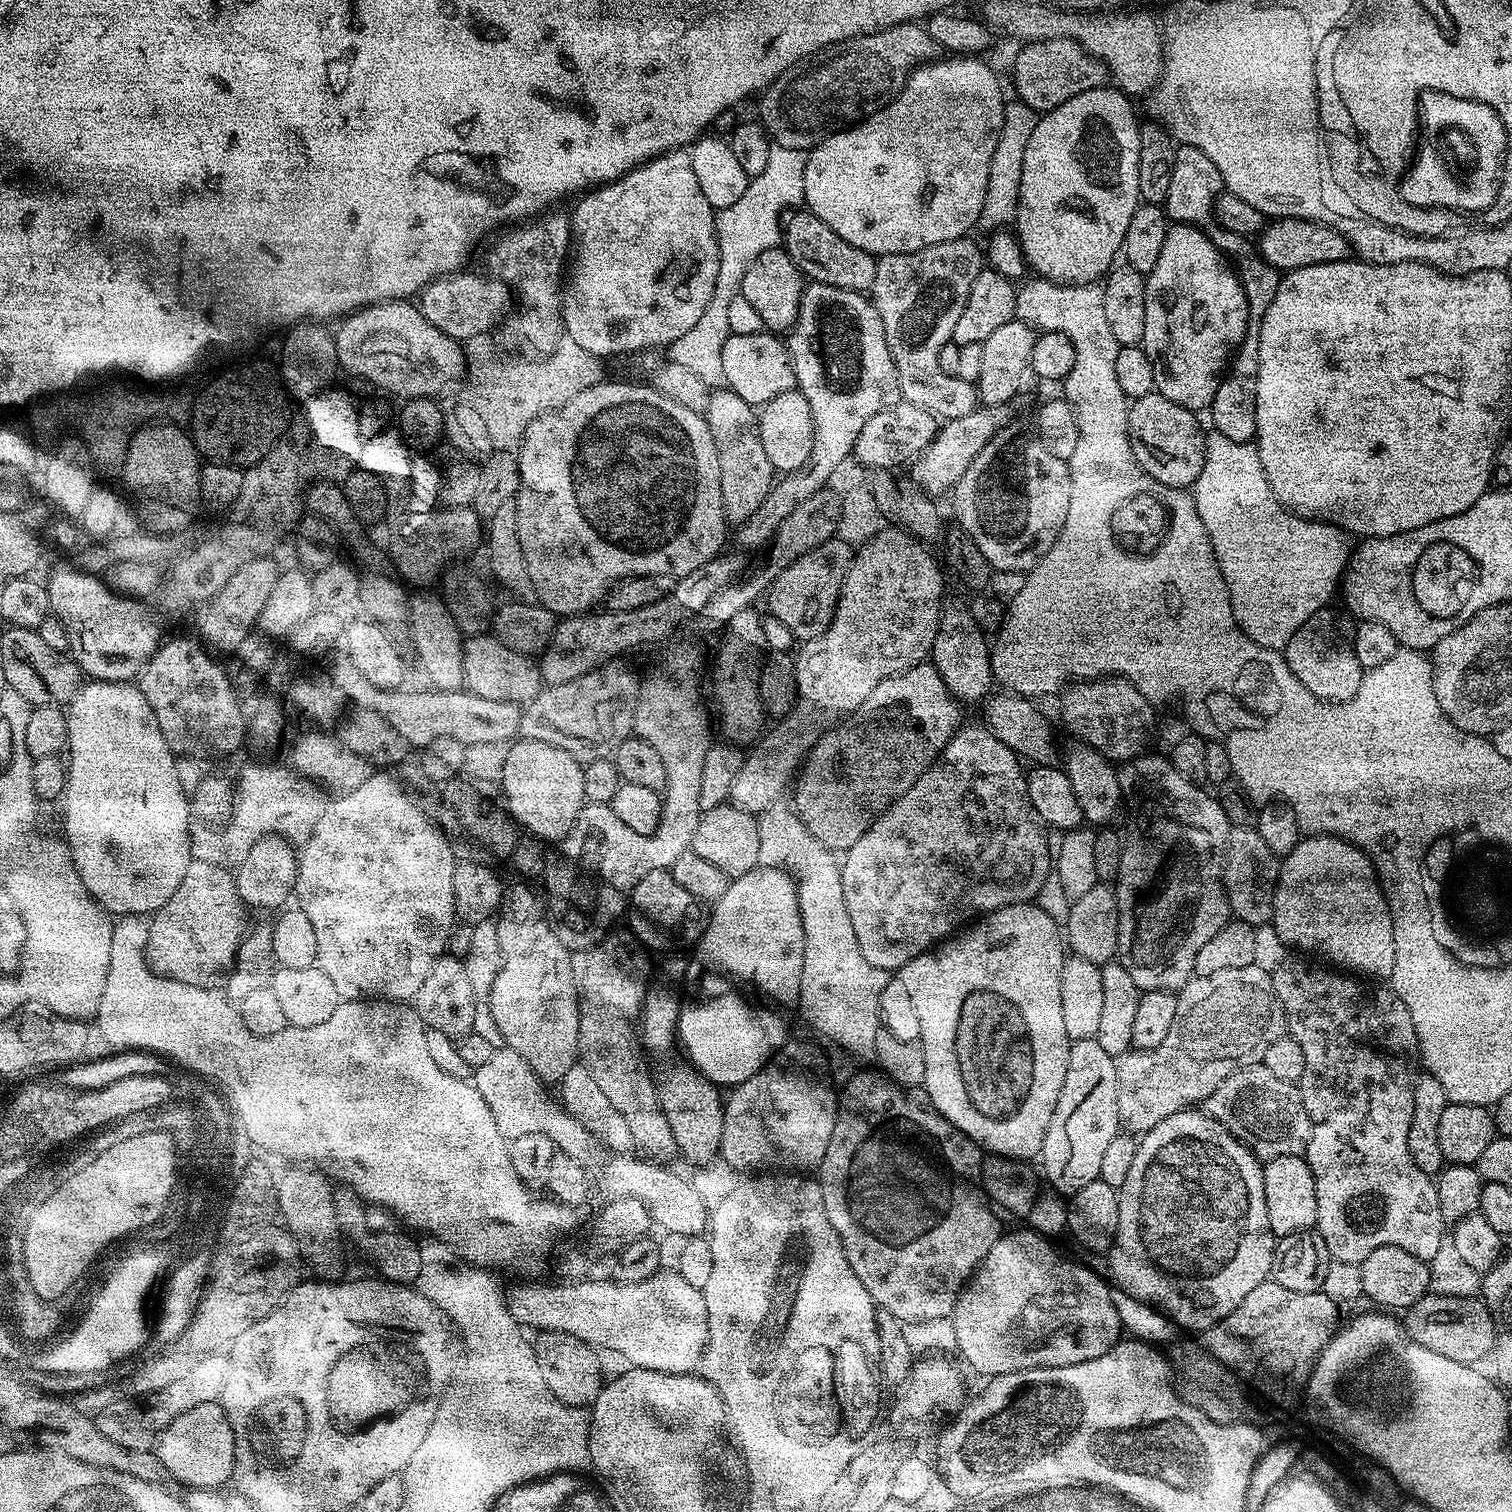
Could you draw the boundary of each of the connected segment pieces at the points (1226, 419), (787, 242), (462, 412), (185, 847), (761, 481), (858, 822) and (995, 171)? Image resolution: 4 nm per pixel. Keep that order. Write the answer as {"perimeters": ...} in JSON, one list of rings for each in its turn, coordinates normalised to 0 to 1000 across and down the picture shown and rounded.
{"perimeters":[[[[780,95],[778,99],[776,115],[774,117],[774,126],[769,136],[772,141],[773,146],[778,148],[790,148],[803,160],[803,163],[810,170],[813,171],[820,184],[820,188],[824,194],[825,200],[825,220],[822,226],[817,231],[813,238],[813,245],[808,251],[806,258],[802,264],[800,274],[801,282],[805,286],[811,287],[811,290],[822,294],[830,292],[831,290],[831,248],[832,247],[832,216],[840,205],[840,200],[843,200],[843,194],[845,194],[847,179],[840,173],[837,173],[833,168],[831,162],[826,157],[815,155],[804,146],[804,130],[810,126],[808,115],[806,115],[806,110],[800,107],[800,104],[792,99],[792,97]]],[[[526,139],[521,144],[517,151],[517,163],[525,176],[528,176],[528,179],[535,186],[569,194],[573,194],[578,189],[580,170],[554,157],[554,155],[552,155],[552,152],[549,152],[549,149],[546,149],[546,147],[544,147],[544,144],[538,140]]],[[[375,221],[371,222],[370,226],[366,231],[362,235],[359,237],[351,237],[352,238],[341,238],[339,235],[331,235],[328,236],[325,234],[325,228],[325,224],[317,224],[312,228],[312,230],[309,231],[308,233],[308,251],[306,252],[306,257],[308,257],[302,263],[302,266],[299,270],[296,269],[294,273],[294,287],[296,293],[299,293],[300,296],[302,296],[304,300],[306,300],[312,306],[314,307],[318,315],[319,315],[319,322],[315,327],[313,331],[313,338],[315,341],[318,343],[323,343],[329,337],[329,335],[332,334],[334,331],[341,329],[342,324],[344,323],[344,293],[347,291],[347,288],[348,284],[351,282],[351,279],[353,279],[356,276],[356,275],[361,274],[362,272],[366,272],[368,270],[370,270],[374,266],[377,266],[377,263],[380,263],[380,261],[382,261],[385,258],[388,258],[390,255],[394,254],[400,253],[401,249],[399,249],[399,242],[400,241],[397,237],[392,237],[388,234],[385,234],[382,226],[380,226],[380,224],[377,224]]],[[[59,449],[44,466],[44,473],[45,474],[45,493],[44,495],[45,517],[41,527],[41,532],[42,532],[42,551],[41,553],[44,558],[45,564],[48,566],[52,581],[54,581],[54,586],[57,586],[58,592],[64,595],[69,603],[76,604],[77,606],[97,606],[107,599],[110,599],[110,597],[112,597],[112,591],[115,591],[115,589],[118,589],[120,581],[123,581],[123,575],[128,570],[126,562],[128,546],[124,545],[124,542],[128,542],[128,537],[126,534],[125,524],[120,520],[120,517],[118,517],[118,509],[116,509],[118,501],[107,488],[107,483],[105,482],[102,470],[89,452],[76,452],[69,450]]],[[[477,255],[468,263],[464,273],[468,280],[470,290],[472,290],[475,311],[478,311],[478,335],[479,343],[482,347],[493,345],[507,329],[512,319],[512,310],[503,289],[503,276],[501,271],[494,267],[484,257]]],[[[616,438],[604,440],[599,444],[591,446],[575,458],[575,462],[567,467],[555,479],[543,487],[536,497],[534,498],[526,517],[526,530],[525,534],[528,541],[533,546],[533,549],[541,557],[551,562],[560,562],[575,549],[577,544],[623,499],[623,496],[628,491],[628,488],[636,481],[636,464],[623,451],[623,446],[620,446]]],[[[667,67],[664,70],[663,78],[663,89],[660,91],[660,97],[657,97],[657,104],[655,104],[655,118],[652,120],[652,134],[649,134],[647,153],[651,155],[666,151],[671,149],[673,142],[673,134],[676,126],[676,104],[679,102],[679,96],[681,95],[681,89],[684,89],[684,83],[687,75],[681,70],[674,67]]]]}

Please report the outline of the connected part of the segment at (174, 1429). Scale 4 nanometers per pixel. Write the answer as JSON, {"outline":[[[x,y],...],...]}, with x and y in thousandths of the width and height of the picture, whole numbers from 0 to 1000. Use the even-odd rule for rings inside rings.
{"outline":[[[145,927],[128,930],[128,933],[123,933],[120,938],[115,938],[110,946],[104,951],[102,959],[104,964],[107,964],[110,972],[115,975],[115,978],[124,984],[147,984],[153,979],[155,972],[155,946],[152,946],[152,940],[149,938],[148,931]]]}

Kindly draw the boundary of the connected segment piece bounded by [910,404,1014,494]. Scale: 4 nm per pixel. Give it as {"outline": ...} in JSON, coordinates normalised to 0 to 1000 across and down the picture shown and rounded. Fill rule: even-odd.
{"outline":[[[652,267],[646,269],[642,274],[638,274],[636,276],[624,278],[621,281],[618,290],[612,295],[612,298],[609,299],[605,304],[603,305],[603,317],[606,323],[611,327],[616,325],[624,325],[632,323],[632,319],[639,313],[642,306],[647,303],[649,295],[660,287],[660,284],[667,282],[670,280],[669,267]]]}

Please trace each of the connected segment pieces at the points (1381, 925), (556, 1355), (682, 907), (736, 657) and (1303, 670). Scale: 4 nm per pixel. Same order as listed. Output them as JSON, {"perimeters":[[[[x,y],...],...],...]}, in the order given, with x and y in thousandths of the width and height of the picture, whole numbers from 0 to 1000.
{"perimeters":[[[[887,553],[860,555],[853,565],[849,567],[847,579],[843,583],[840,595],[840,610],[844,613],[844,619],[848,620],[853,628],[859,628],[902,647],[920,646],[922,642],[922,610],[918,595],[910,580],[907,567],[893,556]]],[[[354,881],[352,892],[358,914],[361,914],[364,922],[366,922],[369,927],[383,931],[389,931],[394,927],[401,915],[401,909],[397,905],[397,895],[395,892],[374,881]]],[[[433,575],[418,587],[417,593],[417,606],[418,603],[417,618],[427,628],[444,627],[442,628],[457,628],[462,624],[467,610],[467,601],[464,596],[459,594],[454,589],[451,589],[446,583],[444,576]]],[[[496,401],[483,409],[476,421],[476,429],[471,442],[471,463],[476,473],[475,484],[481,491],[499,490],[507,481],[507,472],[503,464],[503,440],[506,436],[507,429],[504,422],[504,407],[500,404],[499,401]]],[[[881,401],[872,402],[866,406],[866,409],[864,409],[864,411],[856,417],[856,422],[853,422],[852,427],[848,429],[848,433],[856,448],[858,448],[858,451],[861,451],[866,459],[879,466],[887,466],[898,459],[898,454],[903,443],[896,433],[897,416],[895,411],[888,404],[883,405],[882,403]]]]}

